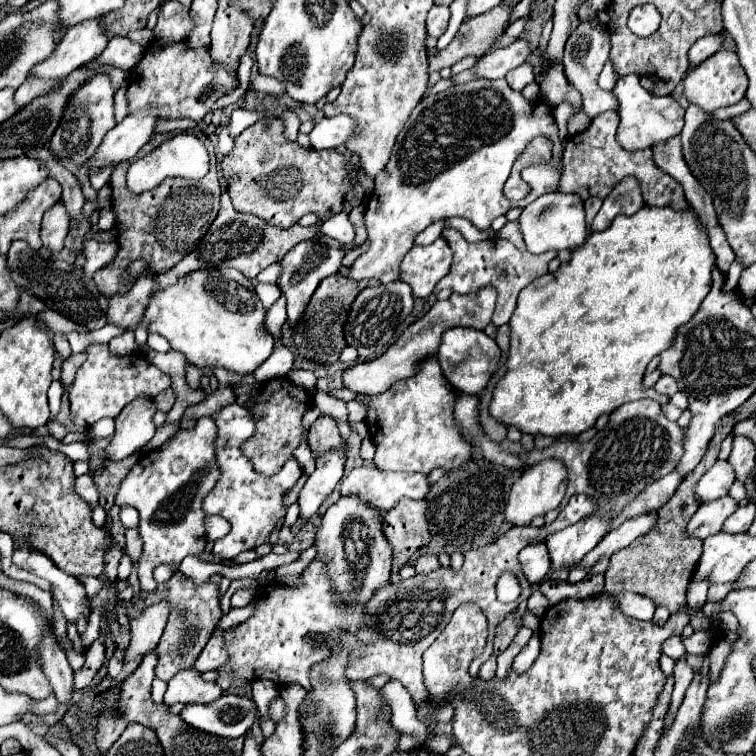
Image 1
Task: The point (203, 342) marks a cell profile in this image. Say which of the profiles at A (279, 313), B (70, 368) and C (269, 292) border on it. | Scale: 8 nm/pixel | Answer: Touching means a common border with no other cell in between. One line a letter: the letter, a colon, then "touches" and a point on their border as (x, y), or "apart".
A: touches (267, 328)
B: apart
C: touches (259, 298)

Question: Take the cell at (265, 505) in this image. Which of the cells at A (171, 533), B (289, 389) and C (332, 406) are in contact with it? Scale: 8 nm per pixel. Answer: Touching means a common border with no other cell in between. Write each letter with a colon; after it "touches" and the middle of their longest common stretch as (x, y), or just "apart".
A: touches (216, 462)
B: touches (250, 459)
C: apart

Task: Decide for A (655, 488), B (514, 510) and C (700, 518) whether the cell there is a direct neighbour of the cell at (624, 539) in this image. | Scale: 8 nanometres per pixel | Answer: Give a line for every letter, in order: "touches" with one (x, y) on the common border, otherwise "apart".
A: touches (632, 517)
B: apart
C: apart

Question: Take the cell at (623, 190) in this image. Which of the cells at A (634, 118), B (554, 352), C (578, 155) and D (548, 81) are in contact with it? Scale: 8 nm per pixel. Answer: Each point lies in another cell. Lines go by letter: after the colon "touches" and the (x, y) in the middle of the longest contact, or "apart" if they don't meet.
A: apart
B: touches (618, 215)
C: touches (636, 182)
D: apart

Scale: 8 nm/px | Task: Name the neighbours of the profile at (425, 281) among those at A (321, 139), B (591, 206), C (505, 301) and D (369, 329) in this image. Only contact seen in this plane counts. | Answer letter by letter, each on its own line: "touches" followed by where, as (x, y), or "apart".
A: apart
B: apart
C: touches (449, 266)
D: touches (408, 286)

